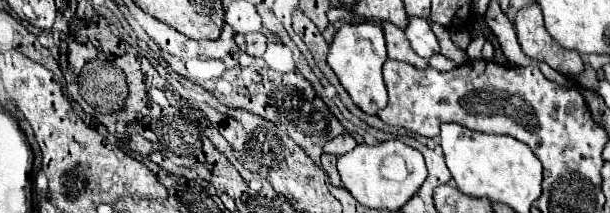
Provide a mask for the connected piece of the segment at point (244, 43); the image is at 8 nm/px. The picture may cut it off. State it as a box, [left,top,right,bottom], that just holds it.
[235,31,267,57]

